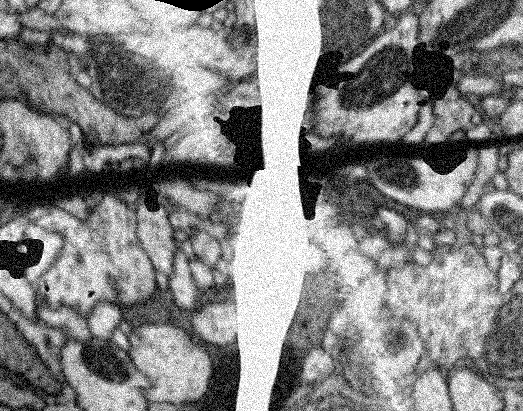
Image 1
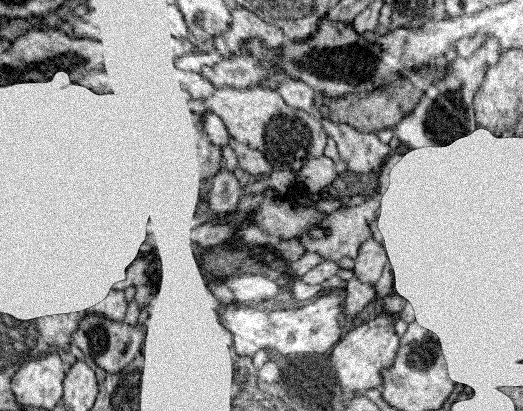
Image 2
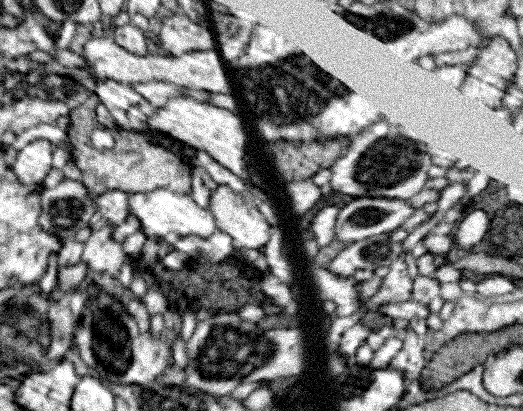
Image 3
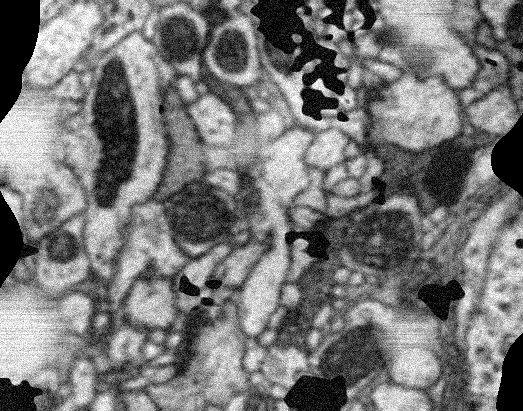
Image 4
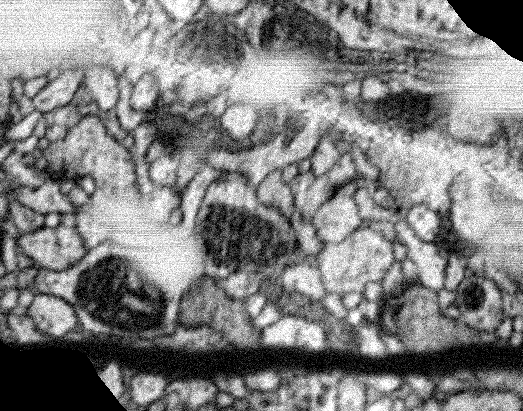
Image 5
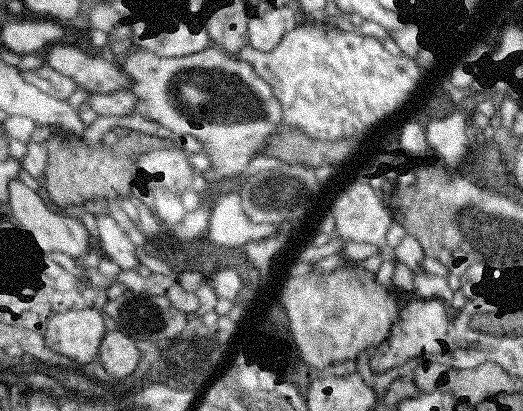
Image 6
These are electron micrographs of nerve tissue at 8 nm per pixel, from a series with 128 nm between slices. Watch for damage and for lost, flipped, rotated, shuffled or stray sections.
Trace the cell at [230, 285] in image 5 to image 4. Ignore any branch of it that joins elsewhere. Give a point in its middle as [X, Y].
[228, 179]

